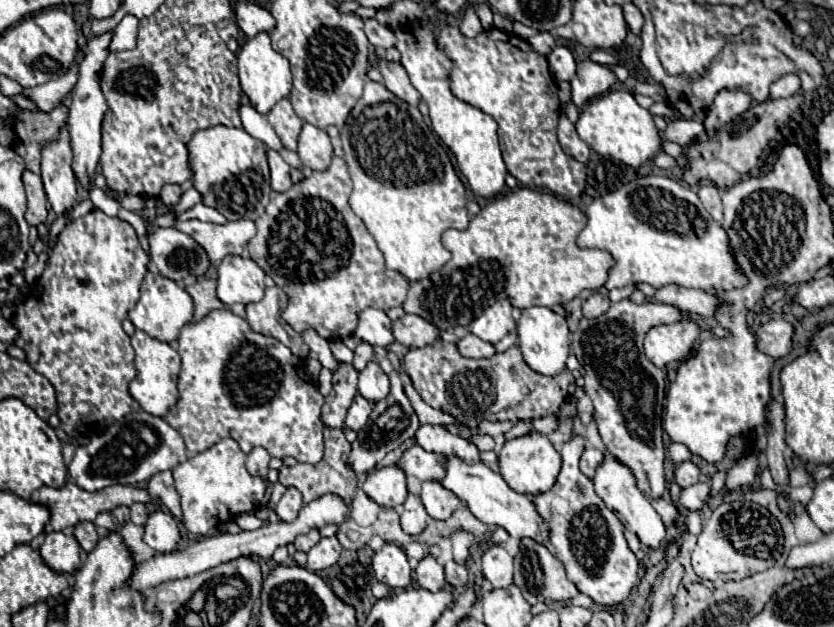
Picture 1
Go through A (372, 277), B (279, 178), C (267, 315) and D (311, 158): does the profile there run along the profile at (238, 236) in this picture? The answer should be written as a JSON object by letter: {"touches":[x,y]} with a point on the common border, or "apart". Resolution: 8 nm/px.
{"A":{"touches":[253,237]},"B":"apart","C":"apart","D":"apart"}

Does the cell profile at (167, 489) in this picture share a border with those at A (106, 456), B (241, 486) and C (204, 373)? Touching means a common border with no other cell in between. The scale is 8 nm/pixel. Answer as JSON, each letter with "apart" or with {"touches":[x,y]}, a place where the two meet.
{"A":{"touches":[157,472]},"B":{"touches":[179,496]},"C":"apart"}

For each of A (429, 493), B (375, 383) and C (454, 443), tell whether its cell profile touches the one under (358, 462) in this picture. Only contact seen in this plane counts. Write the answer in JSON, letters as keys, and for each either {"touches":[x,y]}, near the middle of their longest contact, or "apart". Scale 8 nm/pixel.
{"A":"apart","B":{"touches":[389,390]},"C":{"touches":[415,431]}}

